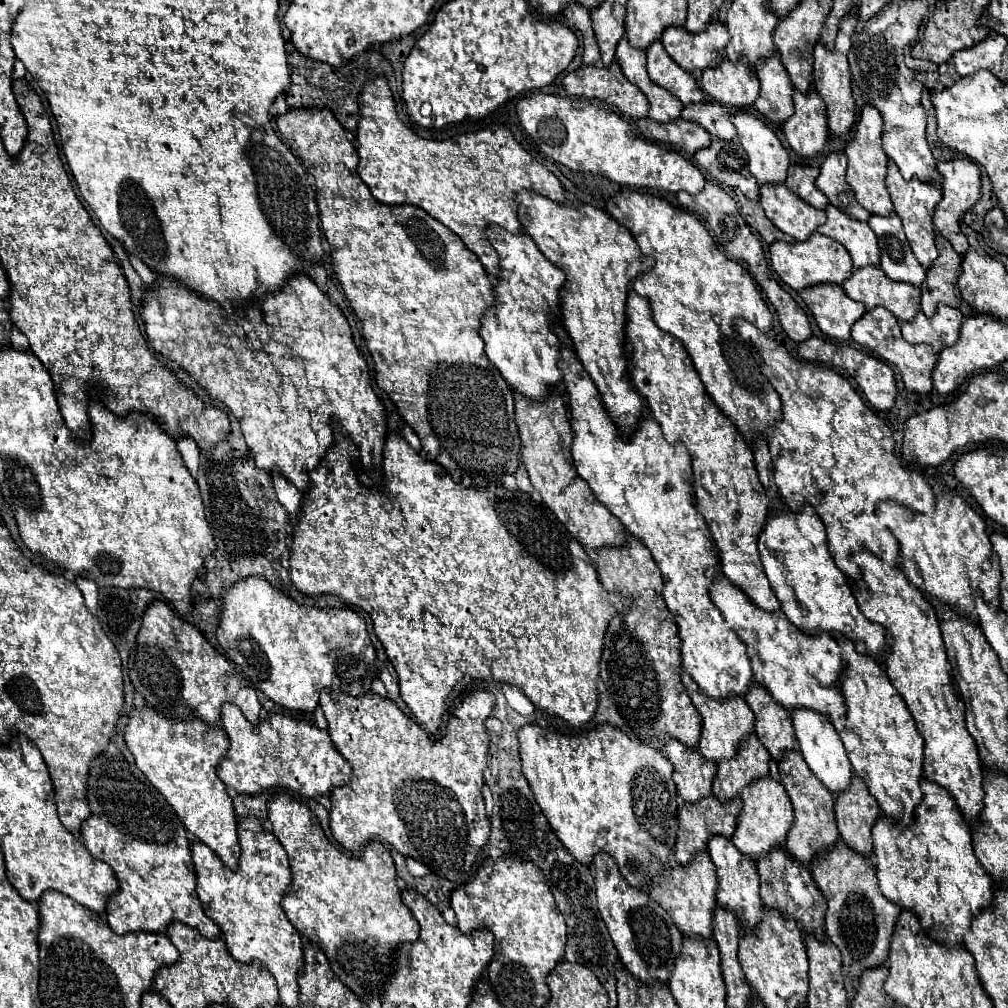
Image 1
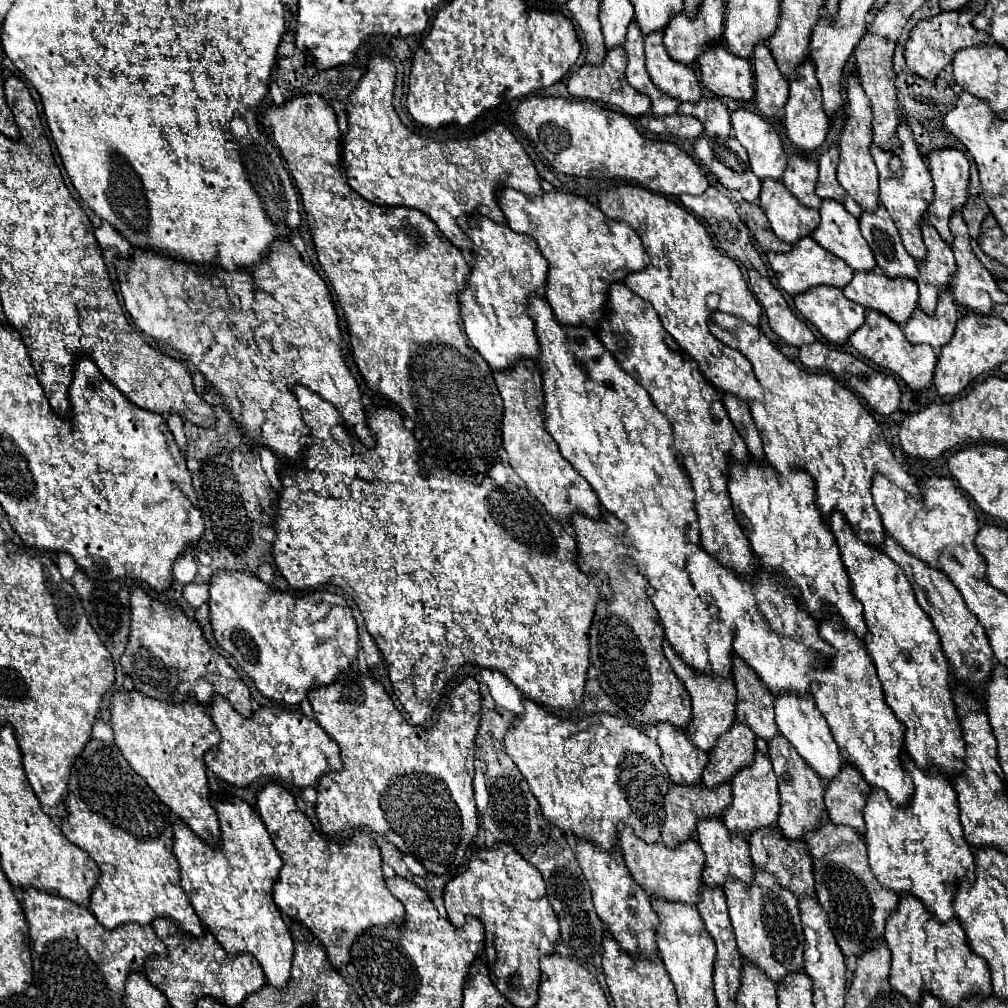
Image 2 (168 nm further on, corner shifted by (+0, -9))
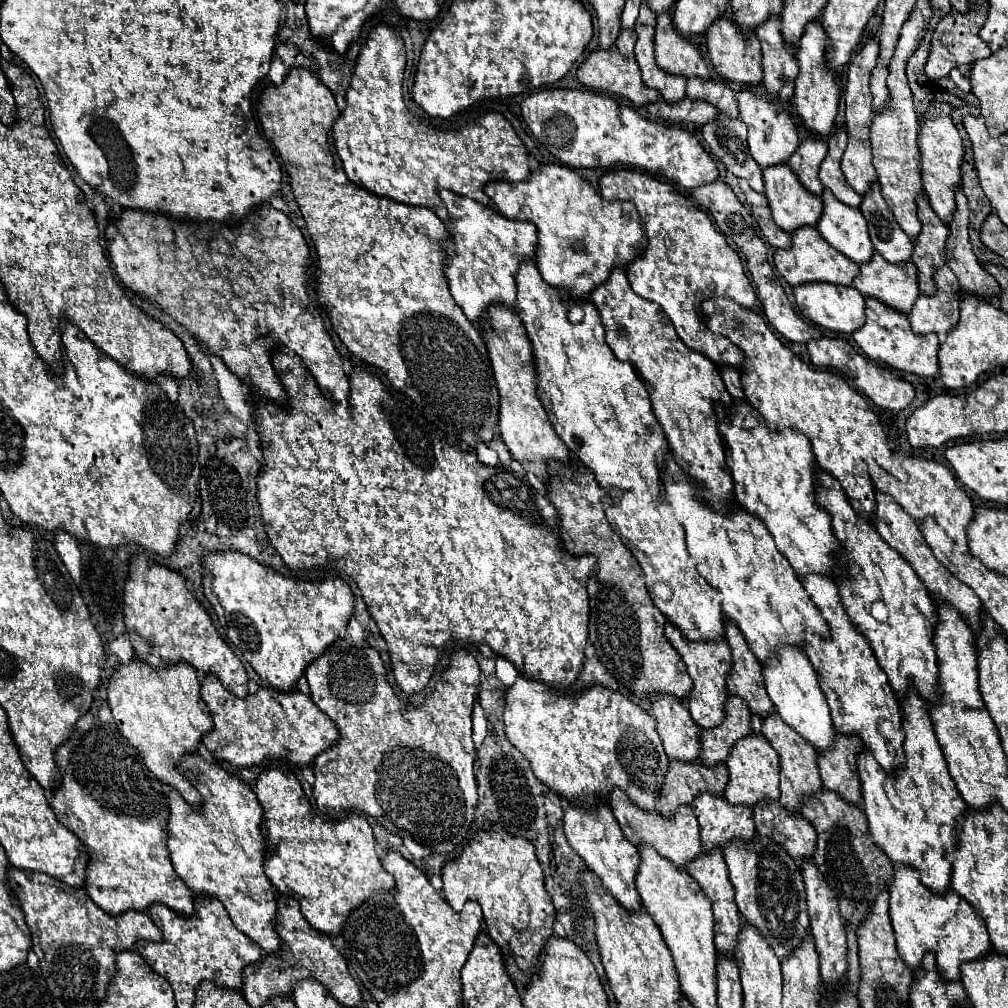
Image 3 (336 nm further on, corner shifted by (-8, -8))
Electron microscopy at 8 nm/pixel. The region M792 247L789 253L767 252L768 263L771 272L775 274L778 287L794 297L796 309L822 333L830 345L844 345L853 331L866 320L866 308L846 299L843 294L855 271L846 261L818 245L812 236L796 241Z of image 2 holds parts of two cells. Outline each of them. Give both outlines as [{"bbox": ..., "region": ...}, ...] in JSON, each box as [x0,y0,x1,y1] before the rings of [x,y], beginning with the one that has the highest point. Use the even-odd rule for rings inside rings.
[{"bbox":[767,236,854,296],"region":[[[812,236],[804,237],[792,244],[792,251],[789,253],[767,252],[768,263],[771,272],[775,274],[778,287],[784,289],[789,295],[796,296],[805,293],[808,289],[820,285],[832,286],[844,290],[854,276],[854,270],[849,267],[846,261],[836,257],[833,253],[826,251],[814,241]]]},{"bbox":[793,285,866,347],"region":[[[820,285],[793,297],[794,306],[799,313],[812,323],[829,344],[834,347],[839,347],[844,345],[846,341],[848,342],[853,331],[863,325],[866,320],[866,308],[859,303],[846,299],[843,290],[832,286]]]}]

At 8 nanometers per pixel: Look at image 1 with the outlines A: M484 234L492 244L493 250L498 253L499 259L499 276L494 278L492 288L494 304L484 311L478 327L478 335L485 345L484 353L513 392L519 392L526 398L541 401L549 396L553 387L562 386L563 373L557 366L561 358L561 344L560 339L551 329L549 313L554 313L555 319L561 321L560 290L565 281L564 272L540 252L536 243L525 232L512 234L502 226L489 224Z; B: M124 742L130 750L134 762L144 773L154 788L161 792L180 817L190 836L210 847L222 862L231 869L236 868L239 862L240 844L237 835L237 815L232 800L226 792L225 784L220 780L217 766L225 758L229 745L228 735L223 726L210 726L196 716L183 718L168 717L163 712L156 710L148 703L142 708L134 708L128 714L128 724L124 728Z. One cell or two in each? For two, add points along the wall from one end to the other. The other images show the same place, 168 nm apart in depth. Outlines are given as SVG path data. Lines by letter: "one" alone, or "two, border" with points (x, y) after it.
A: one
B: one

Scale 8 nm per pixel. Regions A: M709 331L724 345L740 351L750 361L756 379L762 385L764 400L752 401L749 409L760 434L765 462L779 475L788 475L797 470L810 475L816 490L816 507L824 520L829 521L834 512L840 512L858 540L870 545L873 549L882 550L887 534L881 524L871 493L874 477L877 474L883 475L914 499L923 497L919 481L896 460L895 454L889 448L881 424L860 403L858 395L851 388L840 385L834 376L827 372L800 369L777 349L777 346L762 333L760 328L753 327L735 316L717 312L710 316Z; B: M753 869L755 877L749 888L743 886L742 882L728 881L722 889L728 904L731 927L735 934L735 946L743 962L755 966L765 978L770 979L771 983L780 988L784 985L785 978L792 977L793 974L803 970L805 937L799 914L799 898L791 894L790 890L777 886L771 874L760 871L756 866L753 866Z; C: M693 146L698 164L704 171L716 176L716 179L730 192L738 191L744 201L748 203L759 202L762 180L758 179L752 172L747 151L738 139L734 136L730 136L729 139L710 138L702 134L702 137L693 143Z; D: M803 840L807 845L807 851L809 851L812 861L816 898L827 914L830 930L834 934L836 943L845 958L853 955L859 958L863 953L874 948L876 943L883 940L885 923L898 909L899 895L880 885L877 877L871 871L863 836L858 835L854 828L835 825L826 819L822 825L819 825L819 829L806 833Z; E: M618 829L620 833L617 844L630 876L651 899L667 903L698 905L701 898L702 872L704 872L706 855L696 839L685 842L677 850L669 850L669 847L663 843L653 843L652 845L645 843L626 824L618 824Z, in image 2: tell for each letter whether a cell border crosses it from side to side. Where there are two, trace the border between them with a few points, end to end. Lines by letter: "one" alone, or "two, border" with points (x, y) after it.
A: one
B: one
C: one
D: one
E: one

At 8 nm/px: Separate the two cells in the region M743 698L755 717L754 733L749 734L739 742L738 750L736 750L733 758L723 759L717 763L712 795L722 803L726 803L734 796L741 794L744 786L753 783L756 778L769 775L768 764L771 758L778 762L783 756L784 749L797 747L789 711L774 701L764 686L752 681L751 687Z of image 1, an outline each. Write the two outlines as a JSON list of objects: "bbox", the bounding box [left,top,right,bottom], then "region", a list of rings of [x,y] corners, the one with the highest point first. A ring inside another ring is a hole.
[{"bbox":[743,681,797,762],"region":[[[755,681],[751,682],[743,698],[754,714],[754,733],[758,741],[766,747],[771,758],[778,762],[784,749],[797,747],[789,711],[774,701],[770,692]]]},{"bbox":[712,733,771,803],"region":[[[756,733],[739,742],[733,758],[718,761],[713,780],[712,795],[722,803],[742,793],[744,786],[756,778],[769,775],[771,756],[758,741]]]}]

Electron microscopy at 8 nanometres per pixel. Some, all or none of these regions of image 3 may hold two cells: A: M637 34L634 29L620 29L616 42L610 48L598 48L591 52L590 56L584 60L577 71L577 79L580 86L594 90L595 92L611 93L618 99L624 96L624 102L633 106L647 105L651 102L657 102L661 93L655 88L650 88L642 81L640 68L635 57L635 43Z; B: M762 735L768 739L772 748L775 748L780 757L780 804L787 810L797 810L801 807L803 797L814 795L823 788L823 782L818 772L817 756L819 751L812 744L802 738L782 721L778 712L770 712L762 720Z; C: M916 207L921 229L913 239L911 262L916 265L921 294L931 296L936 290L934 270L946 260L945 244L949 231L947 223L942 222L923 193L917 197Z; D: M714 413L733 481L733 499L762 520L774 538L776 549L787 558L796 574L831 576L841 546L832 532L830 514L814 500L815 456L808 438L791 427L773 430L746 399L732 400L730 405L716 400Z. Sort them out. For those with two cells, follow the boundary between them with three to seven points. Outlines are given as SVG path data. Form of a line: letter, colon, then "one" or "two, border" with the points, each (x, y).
A: one
B: one
C: one
D: one

